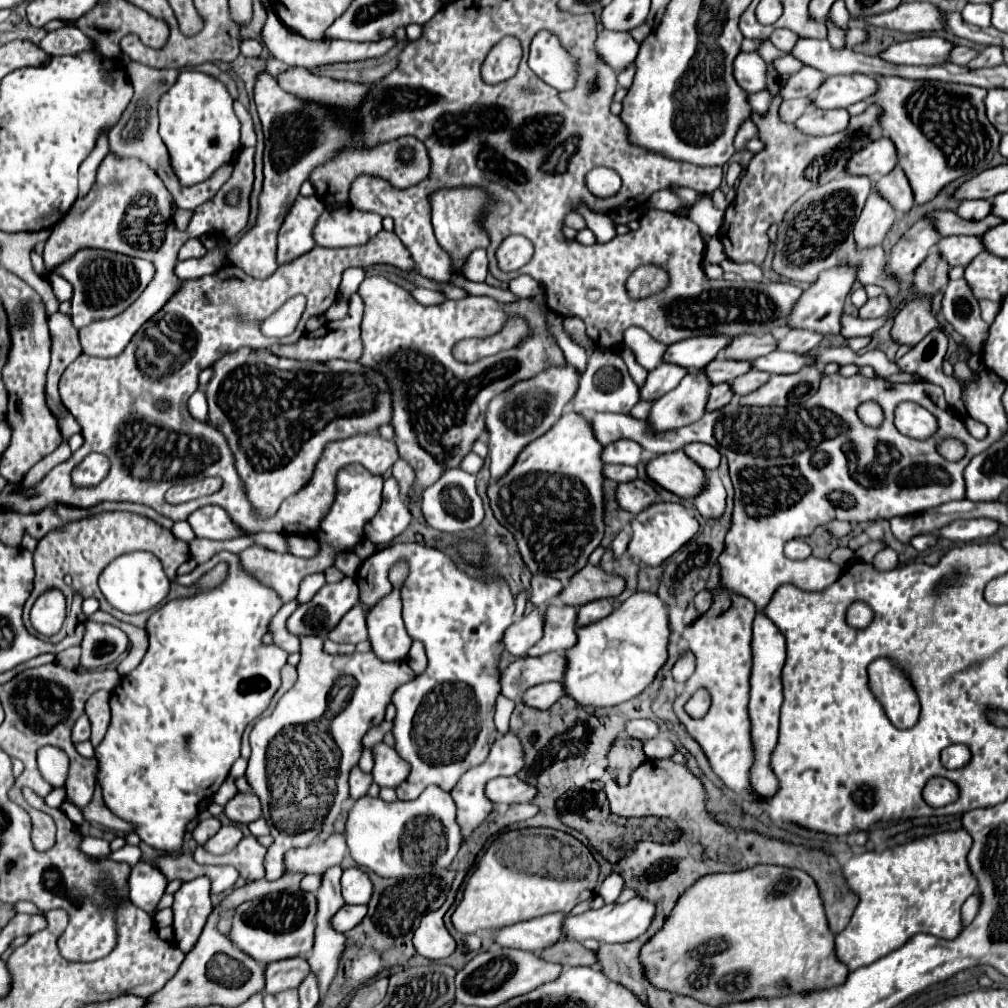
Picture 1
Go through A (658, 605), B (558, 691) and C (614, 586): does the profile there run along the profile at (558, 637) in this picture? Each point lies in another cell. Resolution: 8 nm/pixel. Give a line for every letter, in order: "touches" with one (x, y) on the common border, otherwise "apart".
A: touches (575, 643)
B: apart
C: touches (567, 605)

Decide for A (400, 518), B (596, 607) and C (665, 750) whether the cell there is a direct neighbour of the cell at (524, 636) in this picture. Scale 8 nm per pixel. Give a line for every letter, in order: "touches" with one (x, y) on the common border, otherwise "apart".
A: apart
B: apart
C: apart

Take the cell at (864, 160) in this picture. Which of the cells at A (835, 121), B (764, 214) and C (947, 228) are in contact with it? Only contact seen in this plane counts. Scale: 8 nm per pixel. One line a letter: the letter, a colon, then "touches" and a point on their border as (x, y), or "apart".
A: apart
B: touches (860, 151)
C: apart

